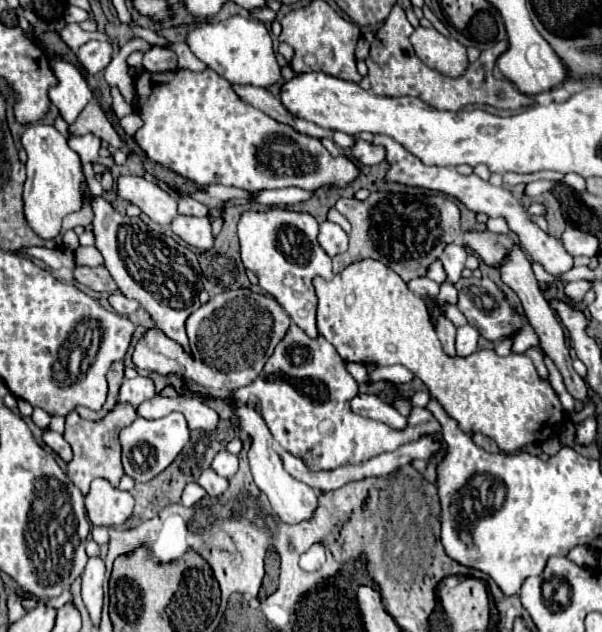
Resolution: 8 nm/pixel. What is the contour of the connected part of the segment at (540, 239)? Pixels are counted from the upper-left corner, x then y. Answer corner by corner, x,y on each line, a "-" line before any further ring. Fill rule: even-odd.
378,134
374,138
374,144
382,144
386,148
386,160
392,164
390,170
388,170
388,174
386,174
386,180
390,180
390,182
402,182
406,186
422,186
422,188
428,188
428,190
444,192
448,196
458,198
472,212
482,212
486,216
502,216
506,220
510,232
514,232
520,238
520,246
524,248
524,252
528,252
528,256
534,262
540,262
546,272
550,272
550,274
562,274
562,272
566,272
566,270
572,268
572,256
564,250
562,242
558,238
552,238
546,232
542,232
530,220
530,214
526,212
526,208
522,206
522,202
508,188
504,188
504,186
492,186
490,182
478,178
476,174
462,176
454,168
448,168
448,166
426,166
426,164
422,164
420,158
416,158
414,154
410,154
402,144
398,144
390,136

